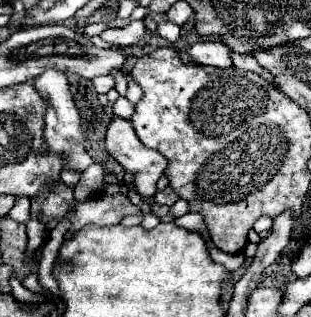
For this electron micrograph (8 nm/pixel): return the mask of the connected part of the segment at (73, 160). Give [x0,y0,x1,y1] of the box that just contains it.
[33,69,93,171]

